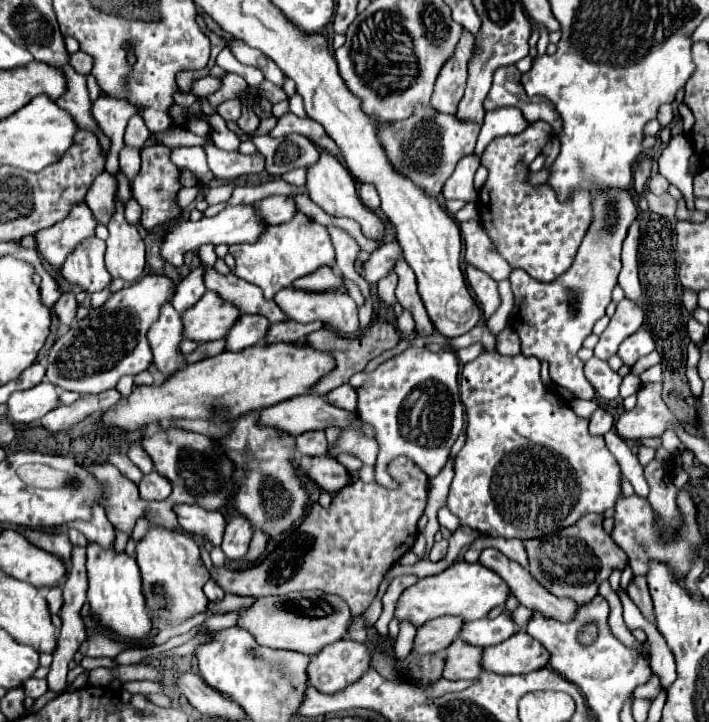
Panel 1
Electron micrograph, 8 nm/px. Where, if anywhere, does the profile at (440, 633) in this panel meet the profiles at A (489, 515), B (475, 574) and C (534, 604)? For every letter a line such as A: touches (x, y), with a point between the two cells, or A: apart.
A: apart
B: touches (444, 615)
C: apart

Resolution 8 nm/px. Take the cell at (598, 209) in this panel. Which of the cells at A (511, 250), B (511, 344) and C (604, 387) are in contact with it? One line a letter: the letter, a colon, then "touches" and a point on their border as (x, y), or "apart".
A: touches (574, 255)
B: touches (518, 337)
C: touches (589, 381)

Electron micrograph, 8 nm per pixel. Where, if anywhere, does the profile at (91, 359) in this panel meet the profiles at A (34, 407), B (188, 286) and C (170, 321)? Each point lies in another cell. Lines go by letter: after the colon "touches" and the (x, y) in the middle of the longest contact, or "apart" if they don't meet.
A: touches (53, 384)
B: touches (174, 292)
C: touches (149, 328)

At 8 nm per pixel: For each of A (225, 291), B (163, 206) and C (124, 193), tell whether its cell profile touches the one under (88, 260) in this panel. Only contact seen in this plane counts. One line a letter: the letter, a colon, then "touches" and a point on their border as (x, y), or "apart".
A: apart
B: apart
C: apart

